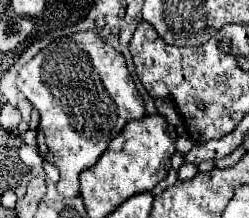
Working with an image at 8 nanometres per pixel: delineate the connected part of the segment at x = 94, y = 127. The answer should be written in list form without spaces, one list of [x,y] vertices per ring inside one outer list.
[[[97,30],[75,32],[47,44],[35,58],[31,58],[17,76],[17,88],[25,94],[25,98],[39,112],[41,122],[37,128],[37,146],[43,160],[55,164],[61,172],[61,180],[57,182],[57,190],[65,198],[73,198],[79,194],[79,172],[91,168],[99,156],[105,152],[109,142],[121,132],[121,128],[145,116],[143,98],[139,96],[131,74],[127,70],[125,58],[117,52]]]

